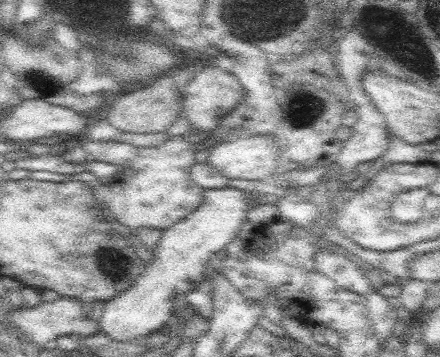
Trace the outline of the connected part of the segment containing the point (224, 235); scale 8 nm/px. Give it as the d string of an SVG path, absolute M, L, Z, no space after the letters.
M233 187L205 190L203 205L185 219L178 221L162 233L161 241L151 255L146 256L145 272L117 297L102 305L100 330L113 341L133 341L147 333L162 329L172 321L173 303L177 295L195 293L205 279L207 263L215 253L226 249L247 222L252 200Z

